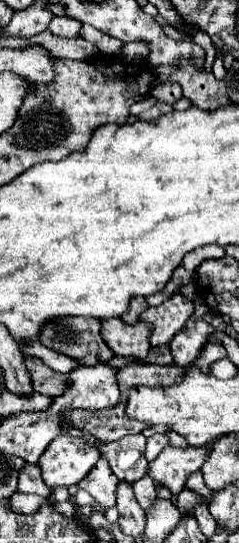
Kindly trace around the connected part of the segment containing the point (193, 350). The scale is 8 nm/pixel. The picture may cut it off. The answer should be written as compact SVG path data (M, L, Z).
M198 320L196 326L192 326L188 330L180 330L180 334L176 334L170 342L170 352L174 356L174 364L178 364L182 368L192 364L192 360L200 354L204 342L208 342L208 336L215 331L216 329L204 320Z

